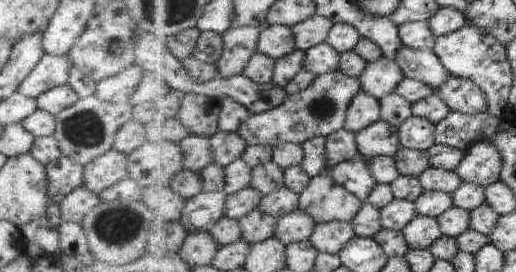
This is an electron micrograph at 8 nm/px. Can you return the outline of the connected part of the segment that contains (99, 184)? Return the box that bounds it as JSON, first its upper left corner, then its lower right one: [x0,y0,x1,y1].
[82,150,129,195]

